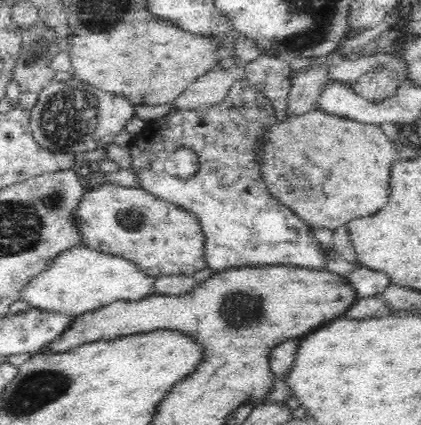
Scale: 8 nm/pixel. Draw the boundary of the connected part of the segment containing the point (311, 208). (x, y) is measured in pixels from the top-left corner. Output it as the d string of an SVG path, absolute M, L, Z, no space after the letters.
M314 107L305 112L290 112L282 121L264 124L257 133L254 151L261 180L269 192L312 227L332 229L348 223L356 215L370 215L388 201L391 165L397 159L394 141L382 132L380 124L364 123Z

